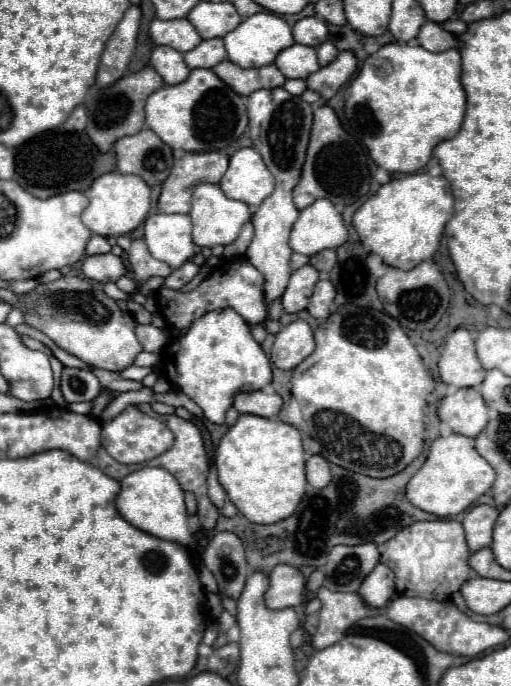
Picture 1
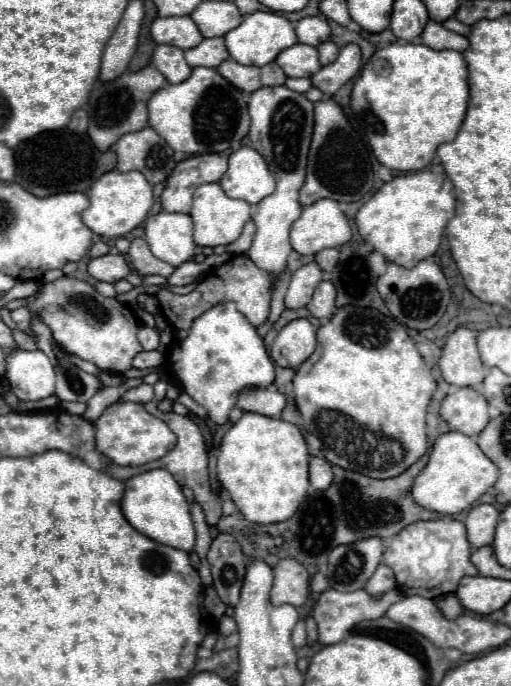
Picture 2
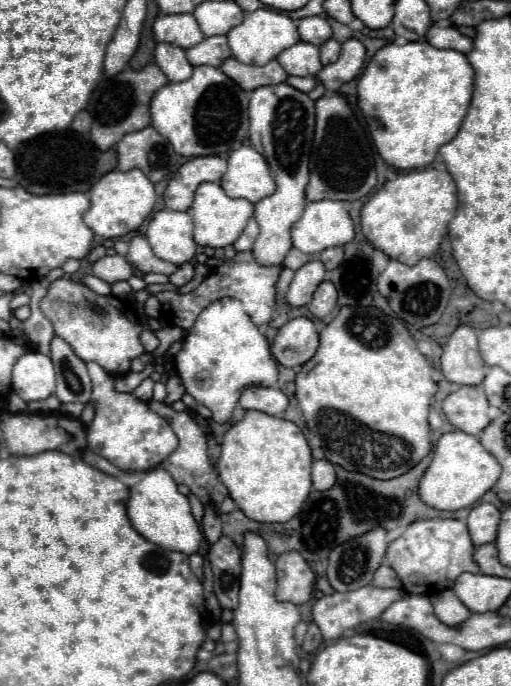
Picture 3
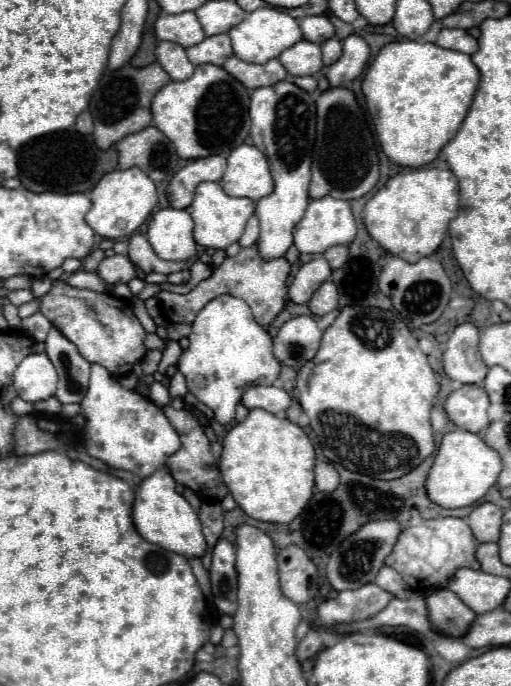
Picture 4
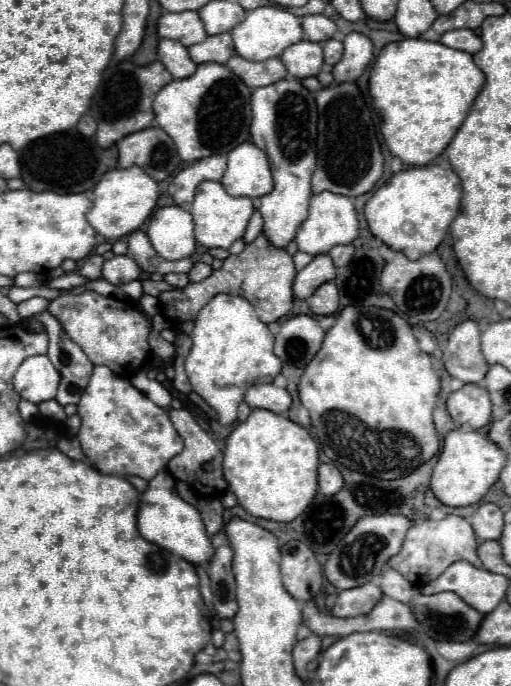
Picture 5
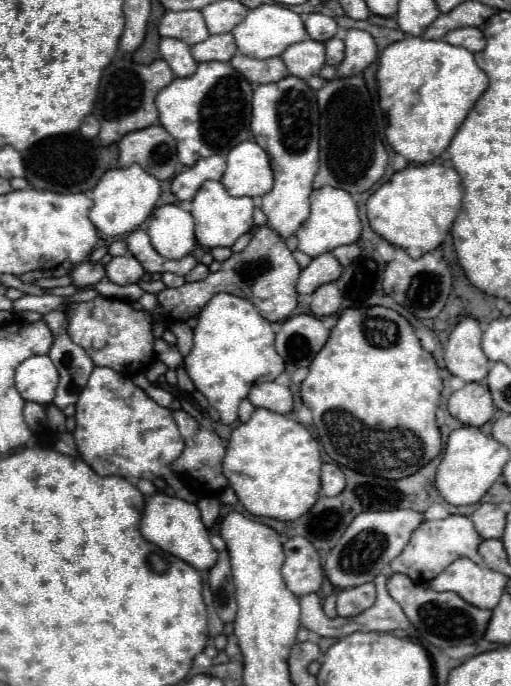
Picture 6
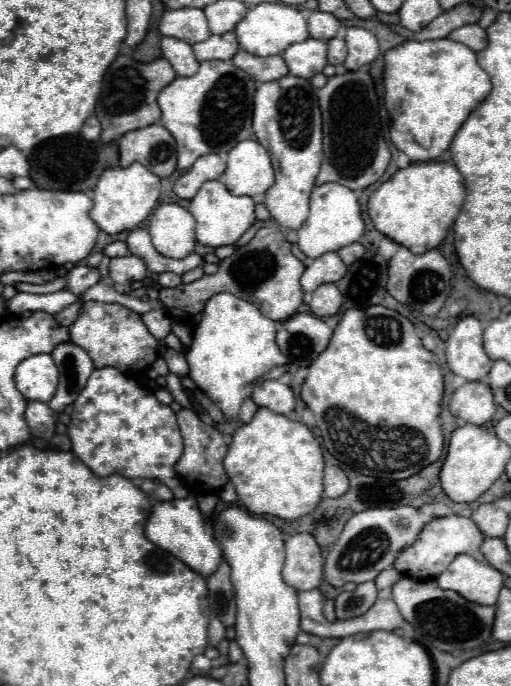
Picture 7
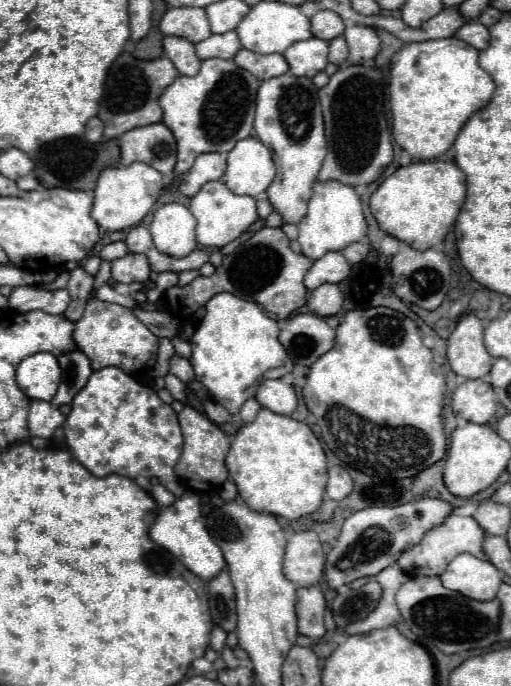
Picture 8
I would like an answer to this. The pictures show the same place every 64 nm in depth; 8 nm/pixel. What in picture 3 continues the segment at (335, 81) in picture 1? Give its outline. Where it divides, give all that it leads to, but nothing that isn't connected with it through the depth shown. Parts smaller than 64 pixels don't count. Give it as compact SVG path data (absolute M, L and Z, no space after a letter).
M350 38L342 44L340 58L334 64L324 66L316 78L326 86L328 92L336 92L342 84L354 80L362 72L364 60L366 60L364 44L356 38Z

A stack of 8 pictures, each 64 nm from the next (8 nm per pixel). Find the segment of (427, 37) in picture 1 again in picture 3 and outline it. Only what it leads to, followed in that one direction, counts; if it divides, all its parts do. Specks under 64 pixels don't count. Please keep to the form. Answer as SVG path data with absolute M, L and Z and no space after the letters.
M432 26L426 34L426 40L436 48L454 48L464 54L468 54L474 48L472 38L464 36L458 28L452 28L452 26L446 26L446 28Z

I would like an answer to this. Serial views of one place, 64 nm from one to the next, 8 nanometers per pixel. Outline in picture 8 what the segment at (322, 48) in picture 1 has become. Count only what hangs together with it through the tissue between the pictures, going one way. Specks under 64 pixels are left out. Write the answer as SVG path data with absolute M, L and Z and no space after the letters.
M338 36L338 38L330 40L330 56L328 56L328 60L332 64L340 66L340 64L346 62L346 58L348 58L348 46L346 46L344 36Z

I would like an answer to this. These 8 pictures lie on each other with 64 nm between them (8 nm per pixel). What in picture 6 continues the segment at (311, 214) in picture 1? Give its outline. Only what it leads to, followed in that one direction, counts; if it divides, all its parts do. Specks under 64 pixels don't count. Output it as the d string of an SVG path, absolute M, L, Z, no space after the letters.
M322 186L322 188L312 190L310 200L312 200L310 216L308 216L308 220L296 232L296 236L298 236L298 250L302 250L304 254L316 258L316 256L320 256L324 252L332 252L338 246L354 244L360 238L362 224L360 224L358 206L354 202L352 194L348 194L342 188Z

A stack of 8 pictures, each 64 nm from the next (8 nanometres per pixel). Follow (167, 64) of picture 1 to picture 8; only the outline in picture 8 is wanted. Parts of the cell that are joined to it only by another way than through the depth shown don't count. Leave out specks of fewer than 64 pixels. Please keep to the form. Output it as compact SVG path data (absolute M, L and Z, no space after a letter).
M164 36L164 54L174 62L176 70L184 76L194 76L200 70L200 58L190 40L178 36Z

